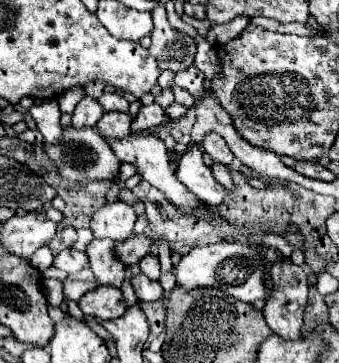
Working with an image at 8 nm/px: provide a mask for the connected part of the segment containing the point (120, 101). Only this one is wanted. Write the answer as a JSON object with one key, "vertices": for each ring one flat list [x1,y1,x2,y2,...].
{"vertices":[[103,93,99,97,99,105,107,113,109,111,121,111,121,113,127,113,129,111,129,101,123,95,117,95,117,93]]}

